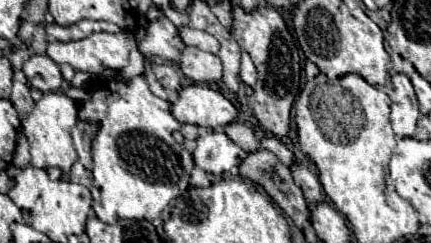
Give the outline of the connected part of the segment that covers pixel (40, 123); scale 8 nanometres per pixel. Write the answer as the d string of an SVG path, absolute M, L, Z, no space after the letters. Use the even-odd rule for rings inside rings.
M45 92L43 98L35 104L35 110L23 120L23 134L31 144L31 166L49 170L61 168L69 172L77 160L77 152L71 142L71 124L77 122L77 102L71 100L65 92Z

